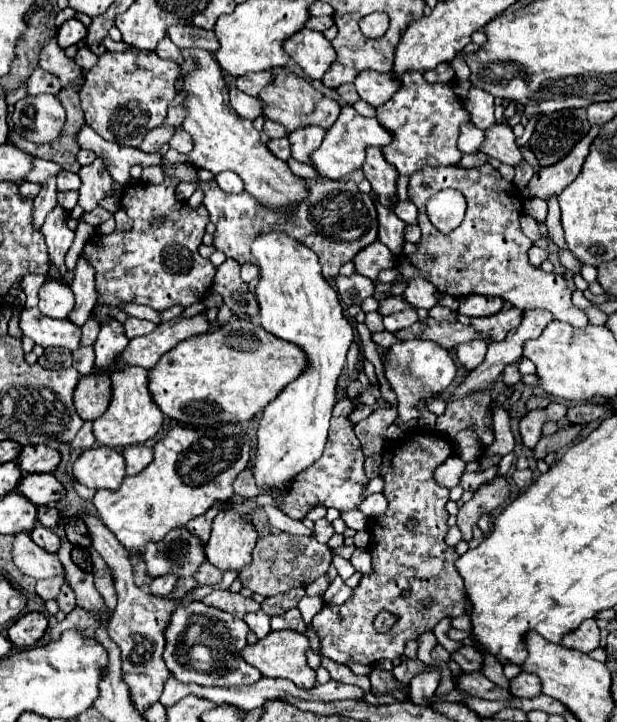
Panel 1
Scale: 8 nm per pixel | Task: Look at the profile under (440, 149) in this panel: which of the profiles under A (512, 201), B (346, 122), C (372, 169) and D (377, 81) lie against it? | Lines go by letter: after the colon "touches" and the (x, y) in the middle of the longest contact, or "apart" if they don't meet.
A: touches (432, 166)
B: touches (387, 130)
C: touches (388, 162)
D: touches (393, 95)

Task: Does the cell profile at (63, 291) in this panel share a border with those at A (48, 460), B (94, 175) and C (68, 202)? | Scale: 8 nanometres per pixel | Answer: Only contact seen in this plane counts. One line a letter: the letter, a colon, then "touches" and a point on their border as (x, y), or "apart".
A: apart
B: apart
C: apart

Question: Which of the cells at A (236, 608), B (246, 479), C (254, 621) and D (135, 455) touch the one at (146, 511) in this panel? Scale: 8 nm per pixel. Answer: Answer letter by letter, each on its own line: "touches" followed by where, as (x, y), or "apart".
A: apart
B: touches (236, 478)
C: apart
D: touches (143, 467)

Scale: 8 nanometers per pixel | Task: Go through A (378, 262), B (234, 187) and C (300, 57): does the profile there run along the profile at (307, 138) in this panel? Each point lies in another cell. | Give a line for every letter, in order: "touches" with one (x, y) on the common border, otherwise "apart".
A: apart
B: apart
C: apart

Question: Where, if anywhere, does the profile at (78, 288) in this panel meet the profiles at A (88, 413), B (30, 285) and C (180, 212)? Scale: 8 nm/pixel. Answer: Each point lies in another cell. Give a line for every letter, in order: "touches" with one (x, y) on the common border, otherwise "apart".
A: apart
B: apart
C: touches (93, 275)

